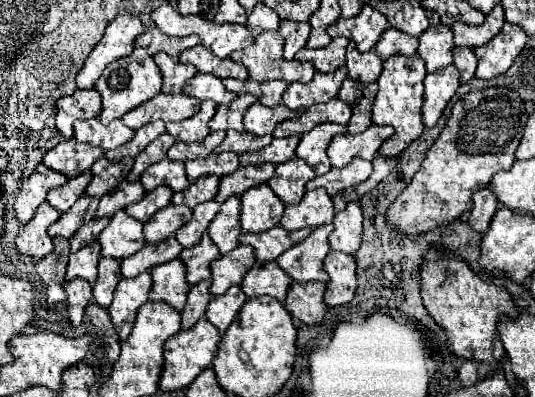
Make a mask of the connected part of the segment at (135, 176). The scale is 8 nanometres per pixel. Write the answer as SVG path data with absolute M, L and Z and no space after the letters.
M164 132L160 138L156 138L154 142L150 142L150 144L136 156L136 162L134 162L134 166L132 166L130 174L128 174L128 182L140 180L140 174L142 174L150 164L160 162L160 160L166 156L166 152L168 152L168 148L170 148L172 144L176 144L176 138L170 136L168 132Z

